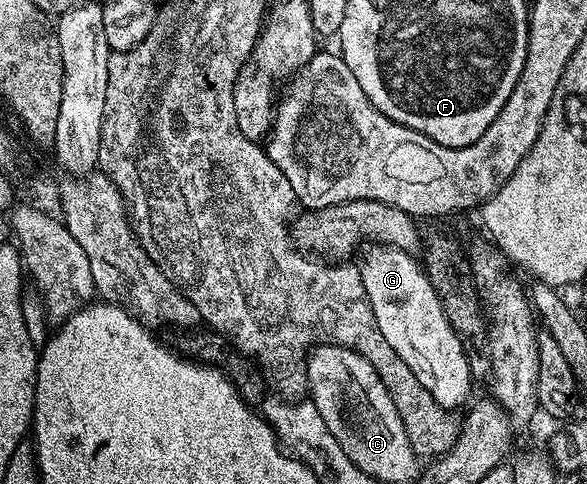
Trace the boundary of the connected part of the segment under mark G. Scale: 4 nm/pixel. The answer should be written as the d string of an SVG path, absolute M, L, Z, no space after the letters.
M380 244L370 245L368 249L359 261L359 269L365 294L375 312L377 330L395 348L399 360L415 371L419 384L427 388L431 397L445 410L456 411L456 406L470 401L469 389L475 385L475 379L469 371L463 344L443 312L429 275L408 250Z

